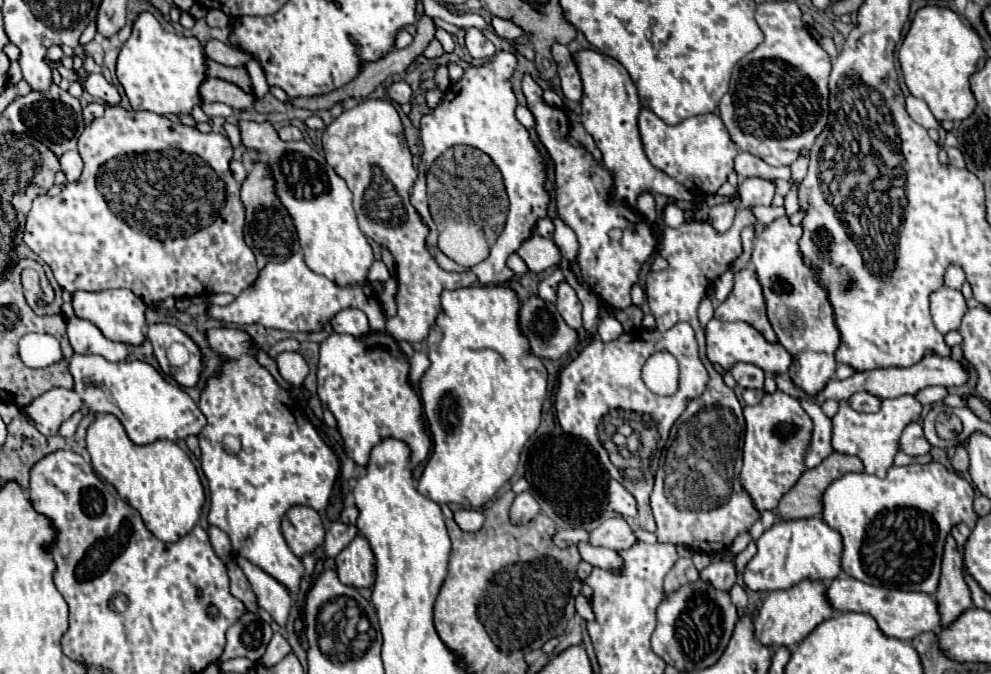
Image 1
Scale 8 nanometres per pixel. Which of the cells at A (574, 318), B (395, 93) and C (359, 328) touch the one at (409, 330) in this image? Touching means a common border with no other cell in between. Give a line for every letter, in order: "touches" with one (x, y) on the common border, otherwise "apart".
A: apart
B: touches (391, 100)
C: apart

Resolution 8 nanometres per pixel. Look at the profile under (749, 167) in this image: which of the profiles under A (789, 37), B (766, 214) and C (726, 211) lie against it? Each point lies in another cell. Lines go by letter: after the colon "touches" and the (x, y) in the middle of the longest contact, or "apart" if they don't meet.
A: touches (762, 159)
B: apart
C: apart

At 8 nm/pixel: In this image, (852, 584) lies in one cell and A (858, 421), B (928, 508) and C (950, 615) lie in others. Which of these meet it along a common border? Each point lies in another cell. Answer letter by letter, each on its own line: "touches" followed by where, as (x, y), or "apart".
A: apart
B: touches (886, 586)
C: touches (938, 609)

